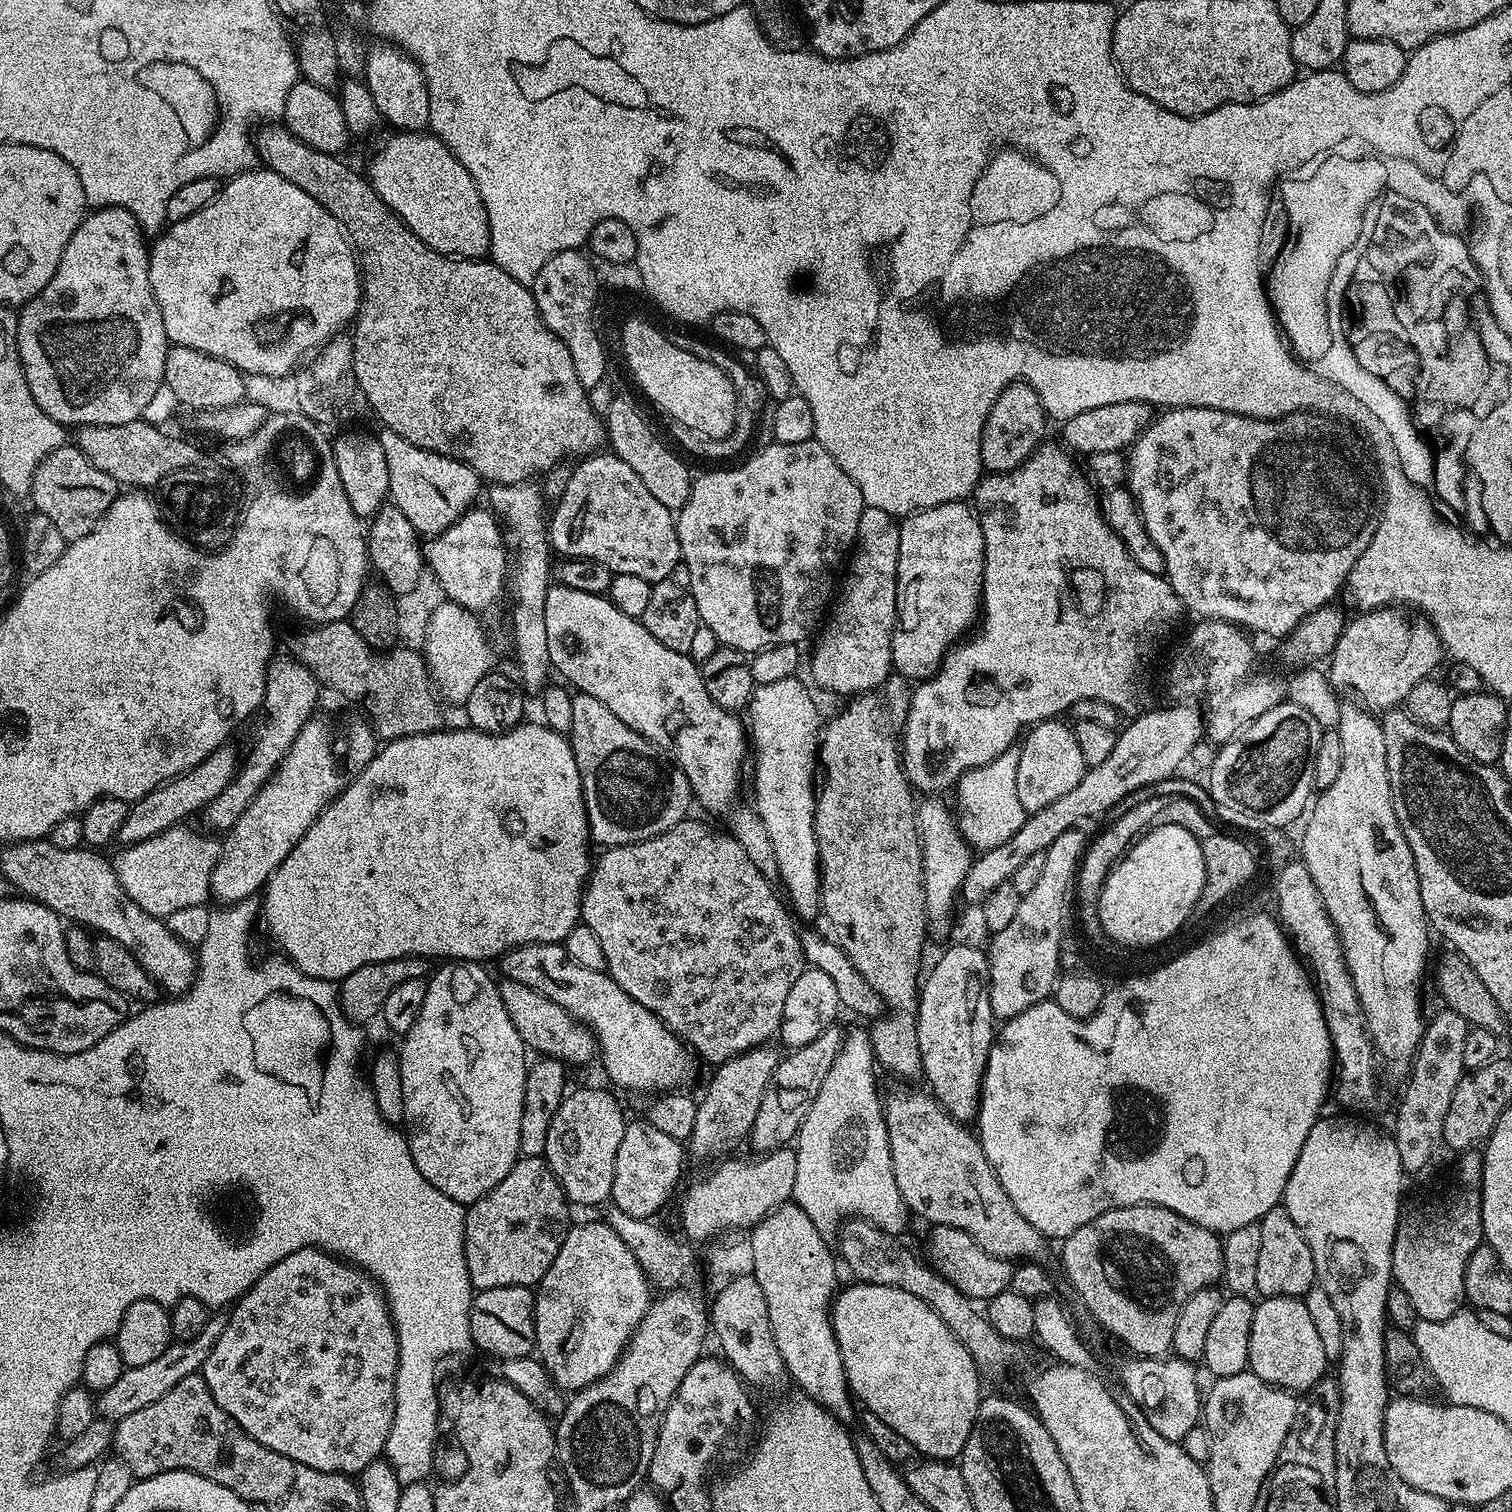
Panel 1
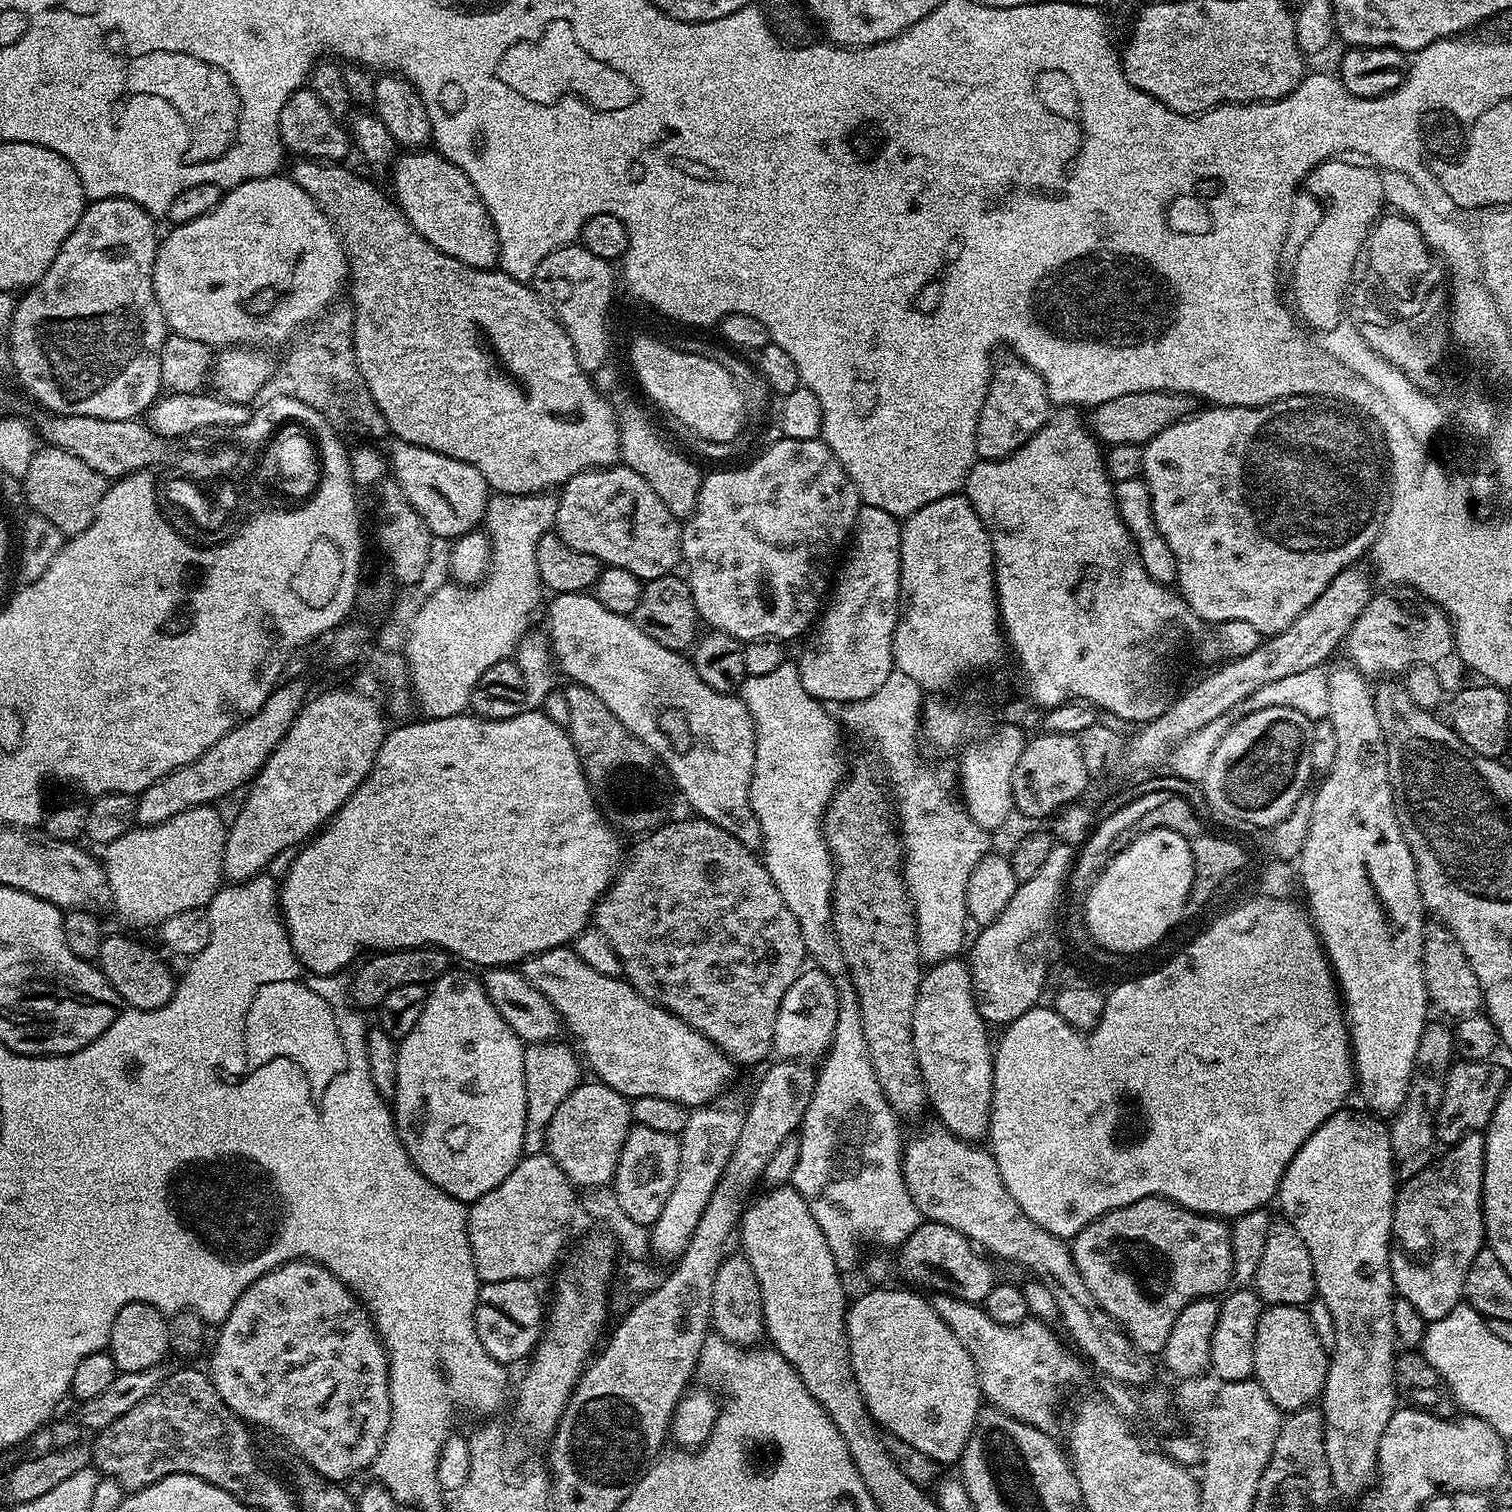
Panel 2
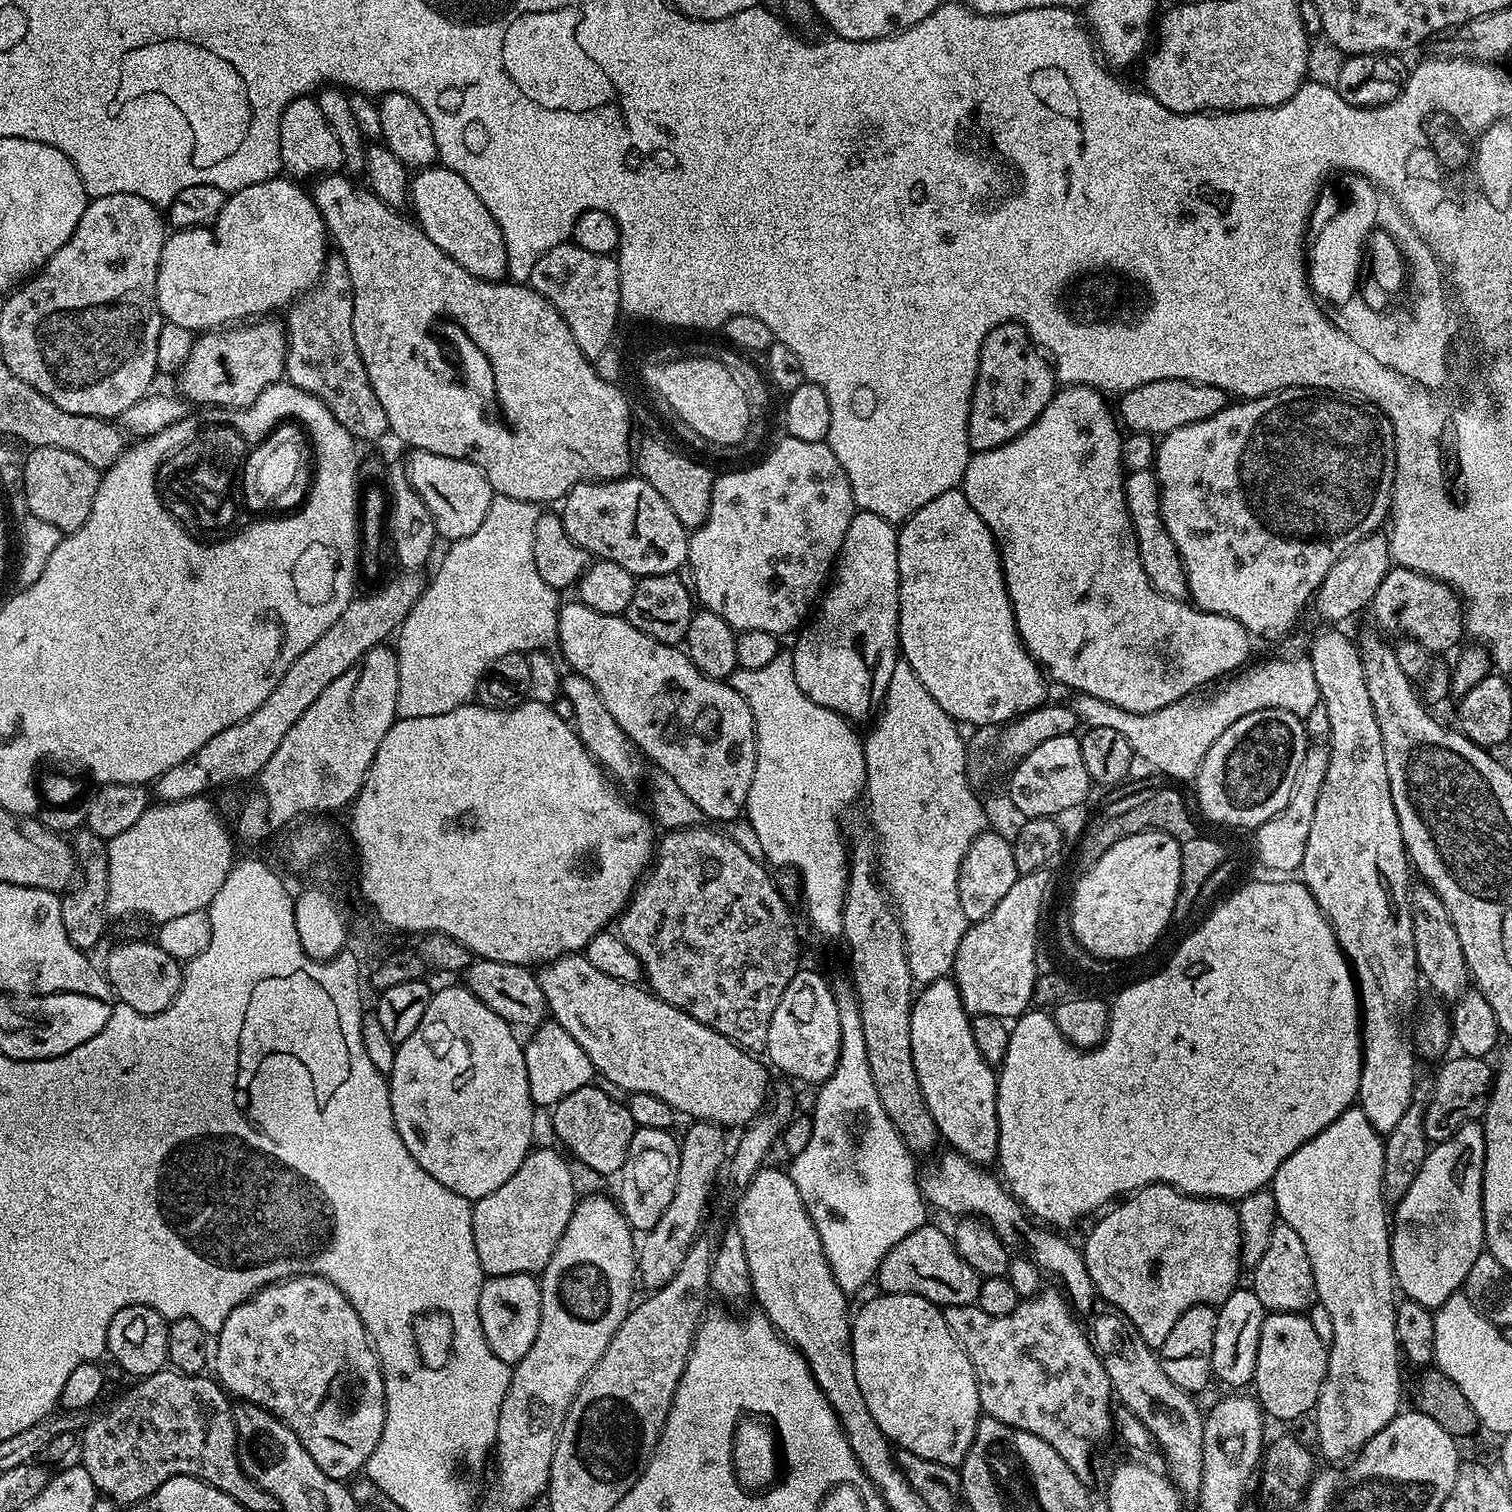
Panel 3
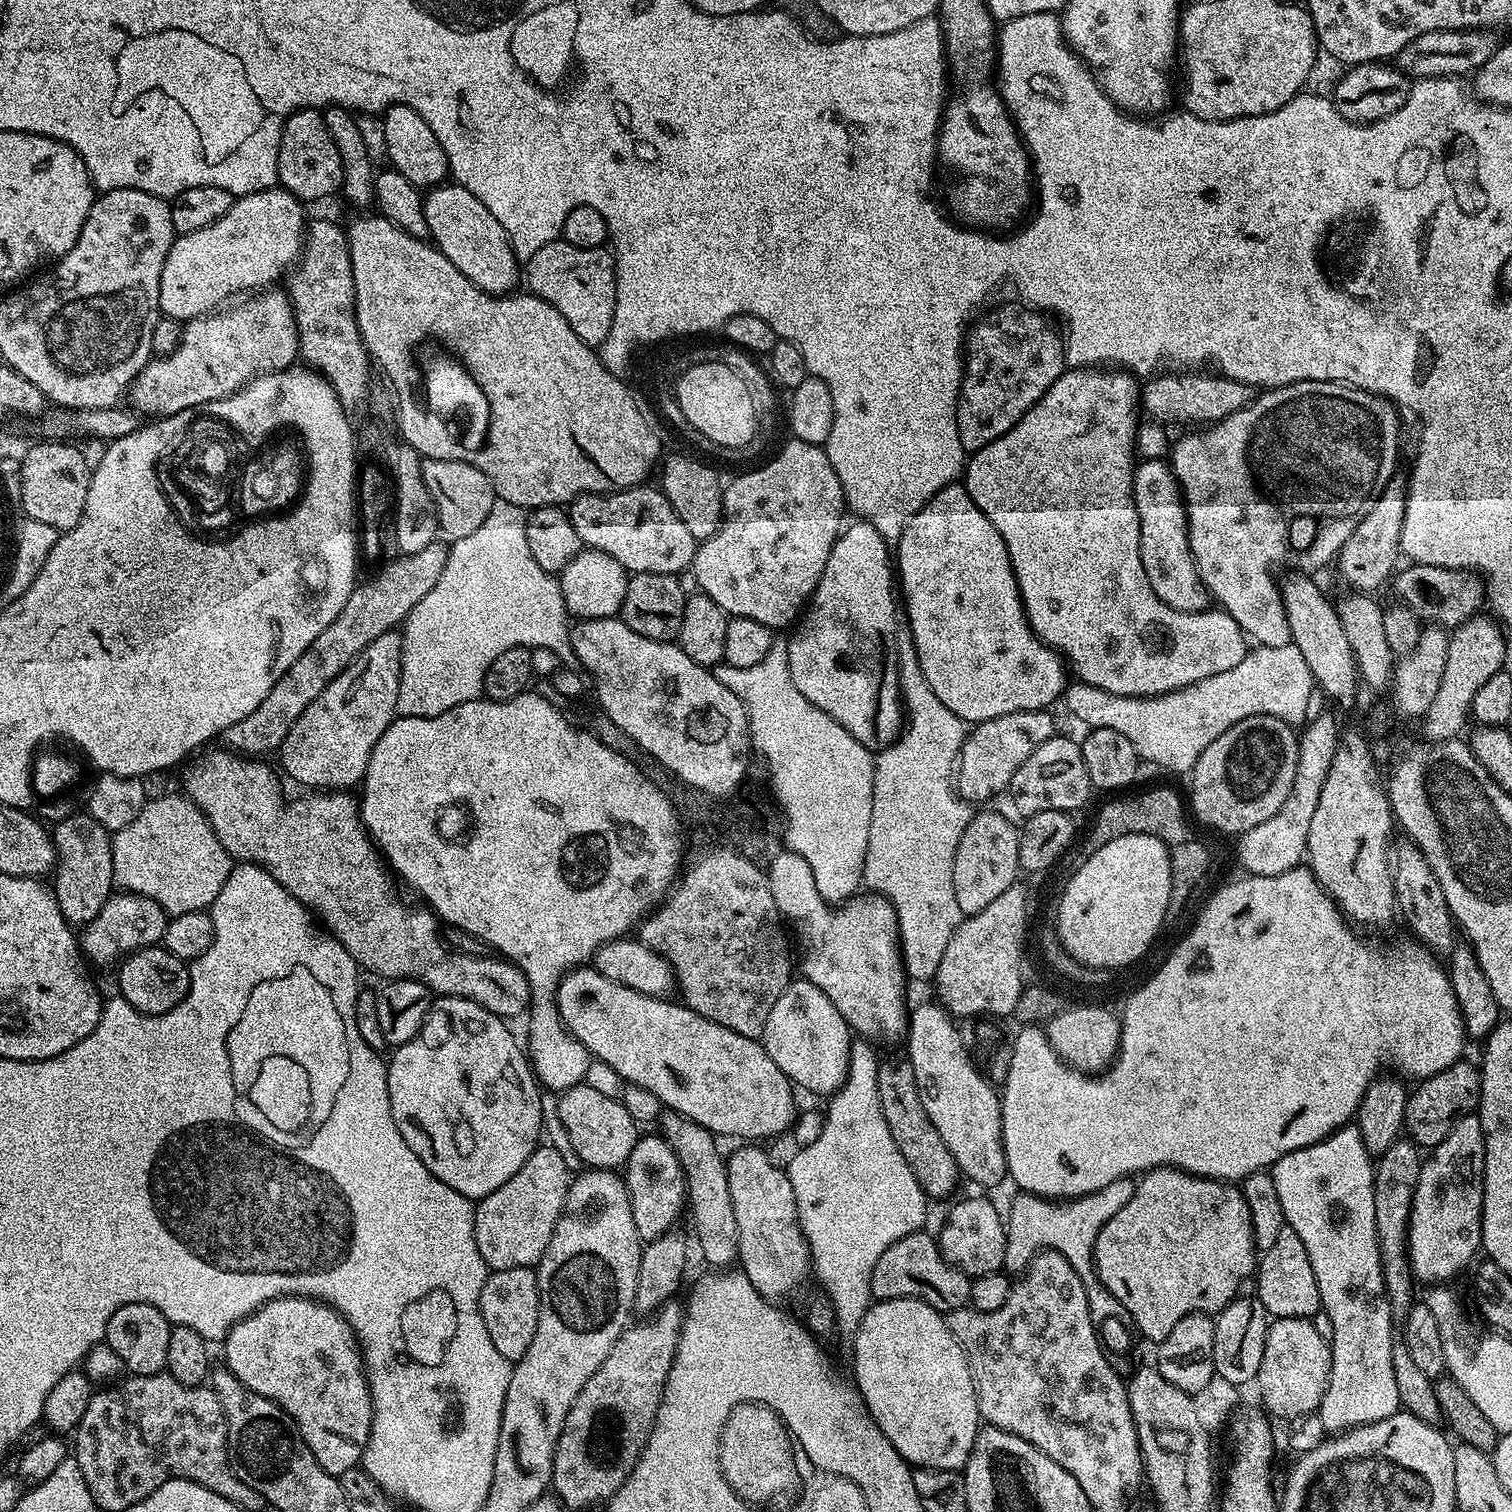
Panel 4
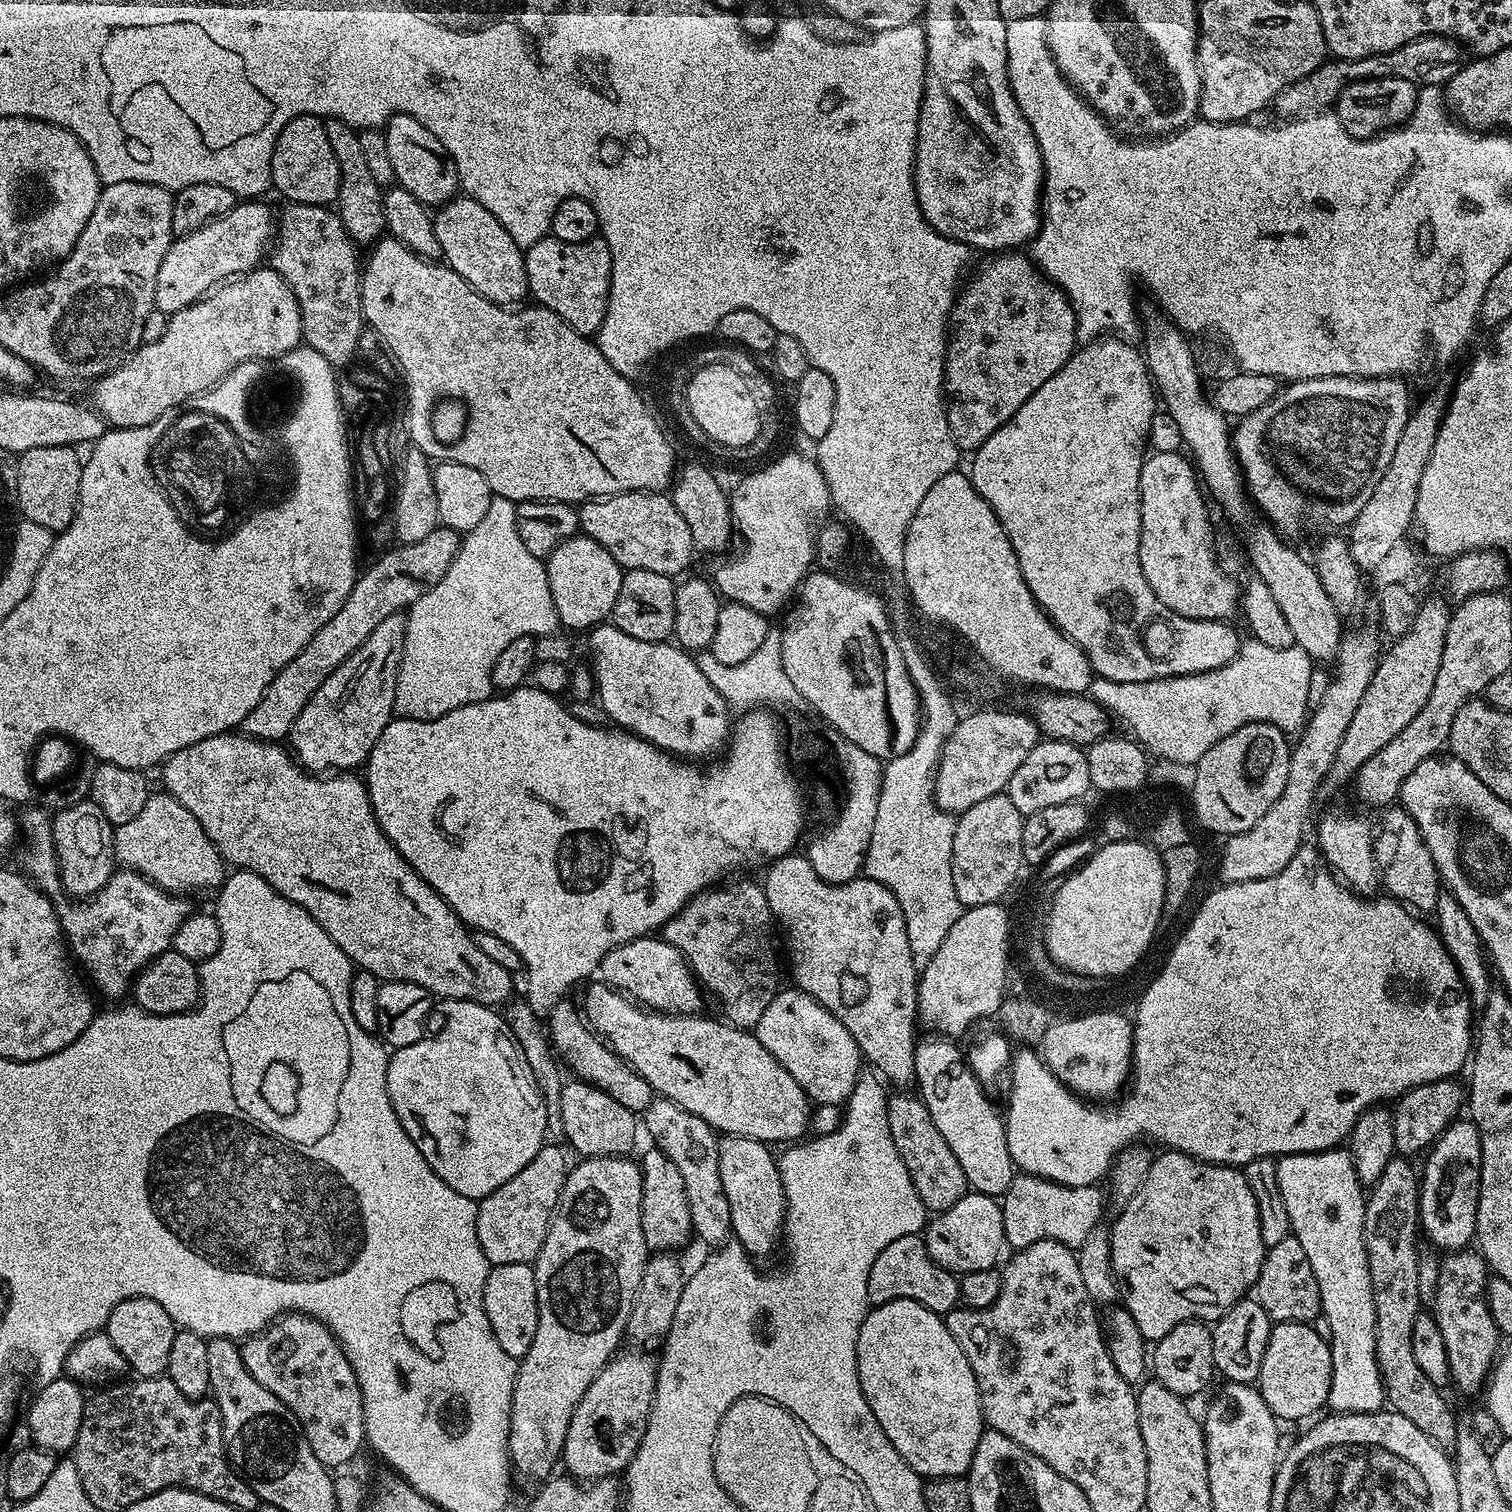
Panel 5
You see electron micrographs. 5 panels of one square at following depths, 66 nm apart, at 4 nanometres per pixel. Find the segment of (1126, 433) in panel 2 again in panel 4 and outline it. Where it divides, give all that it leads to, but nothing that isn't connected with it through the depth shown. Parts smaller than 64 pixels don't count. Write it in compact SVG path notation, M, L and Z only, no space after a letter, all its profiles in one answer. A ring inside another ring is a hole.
M1184 374L1188 376L1160 375L1153 375L1143 381L1140 402L1143 411L1148 411L1149 414L1147 415L1153 421L1159 421L1165 426L1184 423L1192 424L1188 426L1211 426L1217 420L1225 420L1230 414L1242 410L1247 404L1251 404L1254 399L1254 389L1251 384L1243 384L1223 374L1215 374L1216 376L1192 376L1196 374Z

